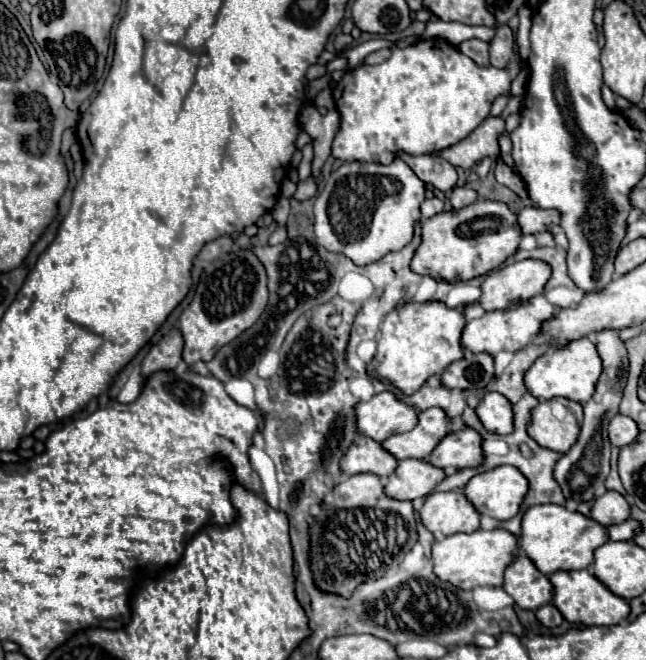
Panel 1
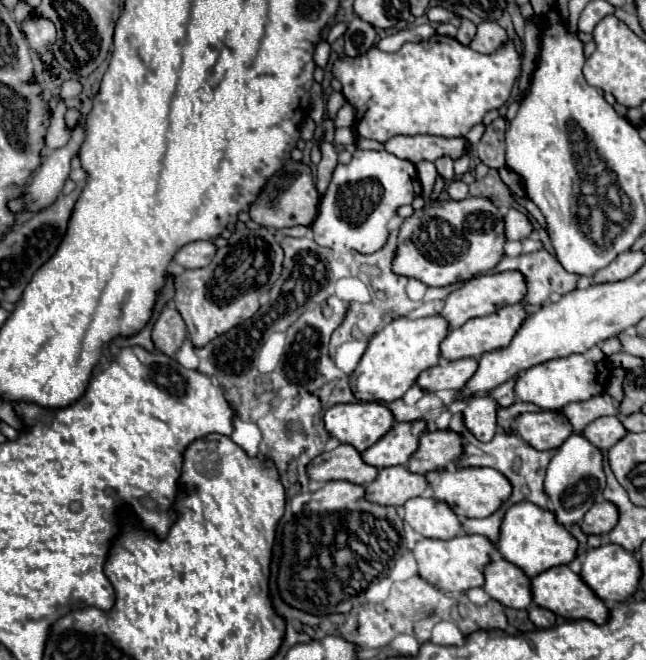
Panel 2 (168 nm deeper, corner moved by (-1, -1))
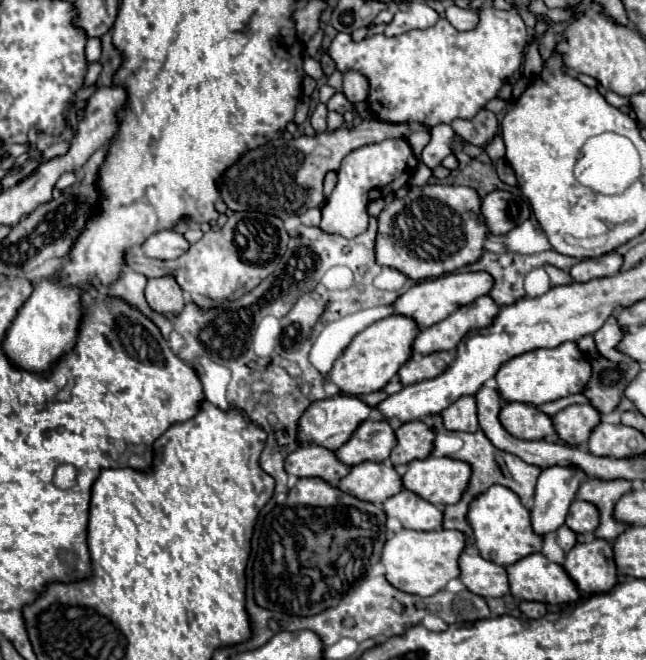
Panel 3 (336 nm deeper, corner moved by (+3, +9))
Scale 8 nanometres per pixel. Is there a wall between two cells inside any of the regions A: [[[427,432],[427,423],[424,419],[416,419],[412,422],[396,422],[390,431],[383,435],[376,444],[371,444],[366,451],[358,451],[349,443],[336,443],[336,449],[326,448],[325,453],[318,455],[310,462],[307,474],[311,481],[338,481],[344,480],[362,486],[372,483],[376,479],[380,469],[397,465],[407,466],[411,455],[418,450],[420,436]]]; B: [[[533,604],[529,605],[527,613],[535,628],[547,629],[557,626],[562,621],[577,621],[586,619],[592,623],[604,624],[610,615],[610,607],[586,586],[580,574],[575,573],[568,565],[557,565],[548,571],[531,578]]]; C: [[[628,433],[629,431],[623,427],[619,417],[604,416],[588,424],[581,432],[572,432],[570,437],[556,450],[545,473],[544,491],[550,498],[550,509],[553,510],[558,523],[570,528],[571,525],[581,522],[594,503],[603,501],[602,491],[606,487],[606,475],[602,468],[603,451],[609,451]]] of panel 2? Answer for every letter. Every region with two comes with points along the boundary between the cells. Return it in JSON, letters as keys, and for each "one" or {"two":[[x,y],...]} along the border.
{"A":{"two":[[362,452],[361,458],[375,466],[378,470]]},"B":{"two":[[533,604],[551,610],[558,619]]},"C":{"two":[[580,432],[591,441],[602,452]]}}

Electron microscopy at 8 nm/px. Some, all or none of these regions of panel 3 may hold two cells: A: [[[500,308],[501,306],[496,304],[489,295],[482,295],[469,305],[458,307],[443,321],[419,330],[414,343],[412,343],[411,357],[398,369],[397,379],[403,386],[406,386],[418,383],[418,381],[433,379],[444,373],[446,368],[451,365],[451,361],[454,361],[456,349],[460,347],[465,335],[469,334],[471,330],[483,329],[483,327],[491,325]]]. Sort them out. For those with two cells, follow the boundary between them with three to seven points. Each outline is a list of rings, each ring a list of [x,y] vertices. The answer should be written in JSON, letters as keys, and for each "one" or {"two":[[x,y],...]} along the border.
{"A":{"two":[[455,350],[439,350],[428,354],[411,354]]}}

